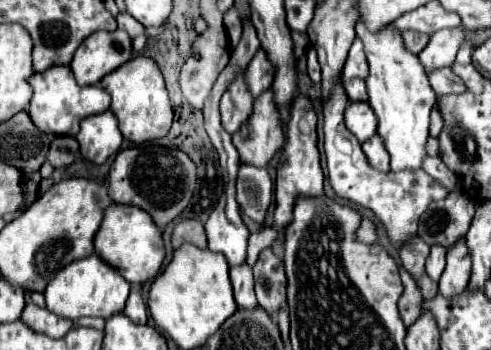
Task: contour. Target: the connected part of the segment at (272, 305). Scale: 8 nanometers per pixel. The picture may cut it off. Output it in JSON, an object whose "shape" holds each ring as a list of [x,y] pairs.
{"shape":[[[270,248],[260,254],[254,266],[254,282],[258,304],[266,310],[266,314],[276,318],[280,308],[286,304],[288,278],[284,272],[284,262]]]}

